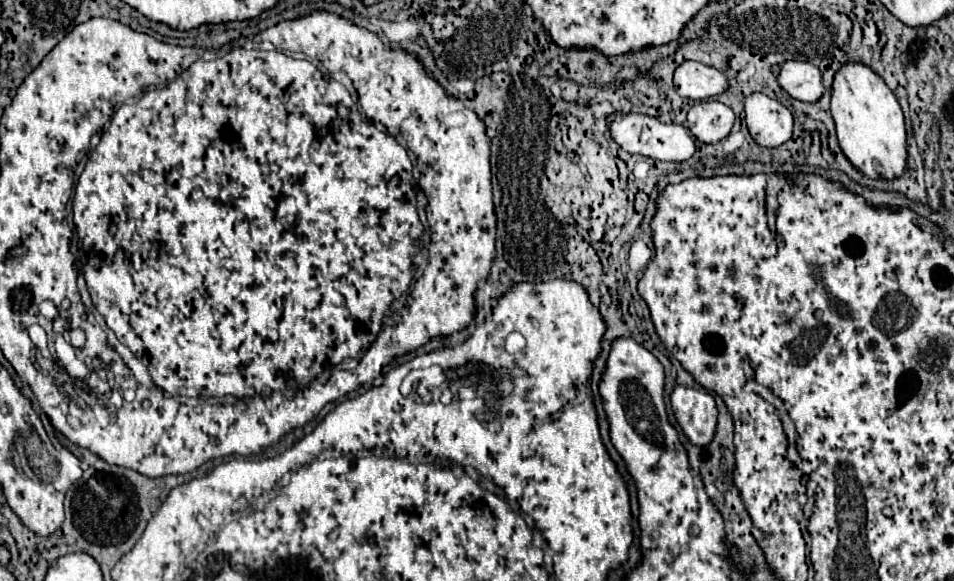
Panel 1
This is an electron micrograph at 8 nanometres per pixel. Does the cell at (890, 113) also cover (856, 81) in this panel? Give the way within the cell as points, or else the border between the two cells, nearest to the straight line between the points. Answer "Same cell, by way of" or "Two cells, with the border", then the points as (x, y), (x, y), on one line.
Same cell, by way of (871, 99)

